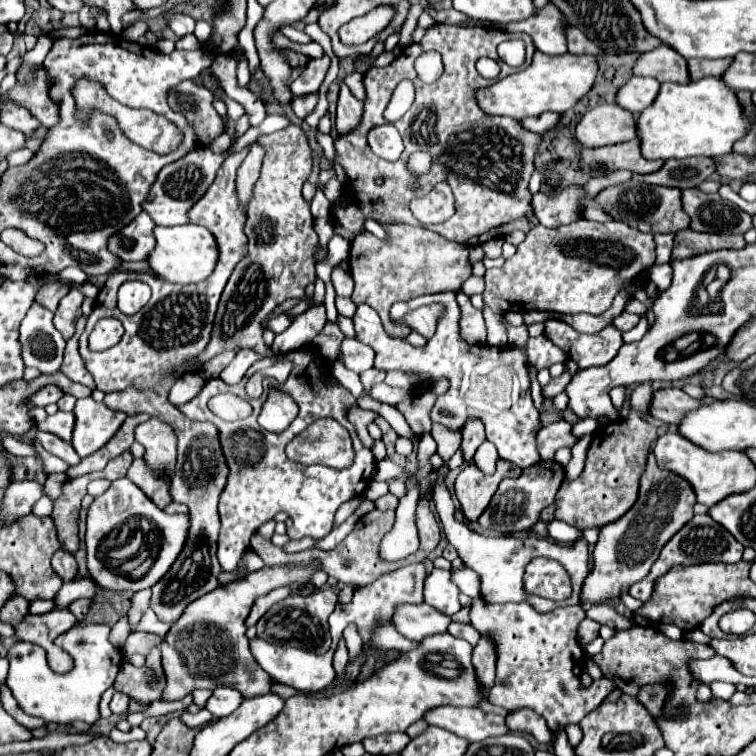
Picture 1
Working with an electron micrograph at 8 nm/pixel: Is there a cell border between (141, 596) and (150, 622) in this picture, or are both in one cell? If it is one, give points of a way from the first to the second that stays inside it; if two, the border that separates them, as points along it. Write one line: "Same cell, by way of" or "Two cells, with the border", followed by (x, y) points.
Two cells, with the border (135, 632), (136, 625), (140, 622), (140, 619), (142, 618), (144, 611), (149, 608)

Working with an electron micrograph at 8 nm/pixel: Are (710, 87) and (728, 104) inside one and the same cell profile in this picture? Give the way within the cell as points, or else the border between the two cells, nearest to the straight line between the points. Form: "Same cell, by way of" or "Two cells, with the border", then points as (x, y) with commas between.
Same cell, by way of (716, 100)

